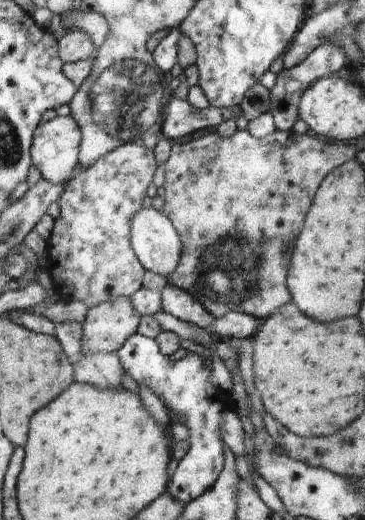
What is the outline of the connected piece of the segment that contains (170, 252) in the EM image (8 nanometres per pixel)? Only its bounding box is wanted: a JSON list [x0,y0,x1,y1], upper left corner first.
[133,205,184,279]

